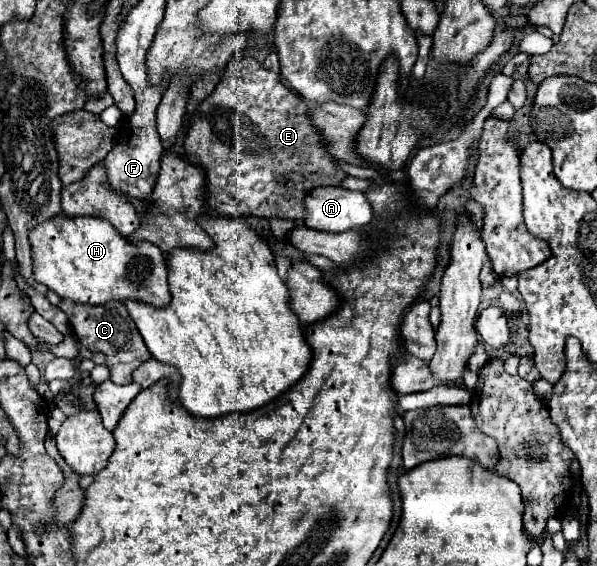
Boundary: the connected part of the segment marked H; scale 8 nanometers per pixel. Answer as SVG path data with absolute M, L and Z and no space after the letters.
M60 216L54 224L42 224L30 232L34 248L34 278L62 300L76 304L102 306L108 302L144 302L154 308L170 304L168 264L154 244L130 244L114 232L114 226L92 216L66 220Z

